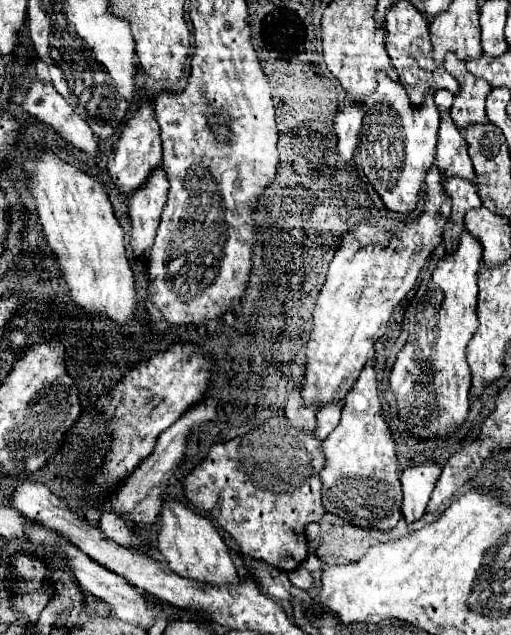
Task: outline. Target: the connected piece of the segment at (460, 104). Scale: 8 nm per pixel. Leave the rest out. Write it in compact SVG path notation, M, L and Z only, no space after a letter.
M446 53L446 69L458 79L460 91L454 95L454 103L450 109L450 117L454 119L458 129L464 129L470 123L486 123L484 101L490 91L490 85L484 79L478 79L466 71L464 61L454 59L454 55Z

